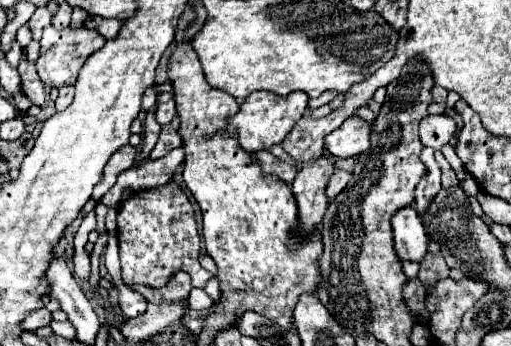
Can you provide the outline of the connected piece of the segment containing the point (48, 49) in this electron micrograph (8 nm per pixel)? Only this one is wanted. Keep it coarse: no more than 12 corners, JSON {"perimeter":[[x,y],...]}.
{"perimeter":[[89,28],[43,30],[37,70],[51,88],[73,86],[105,46]]}

